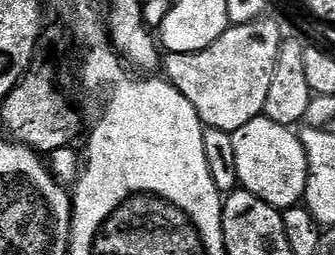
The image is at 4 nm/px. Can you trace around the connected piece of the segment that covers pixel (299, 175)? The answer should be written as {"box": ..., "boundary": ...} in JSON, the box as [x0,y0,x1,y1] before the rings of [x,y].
{"box":[231,116,308,212],"boundary":[[[261,116],[232,132],[231,136],[243,189],[254,192],[254,196],[266,200],[266,204],[281,212],[305,201],[308,193],[308,154],[289,127],[279,126],[274,124],[274,120]]]}

